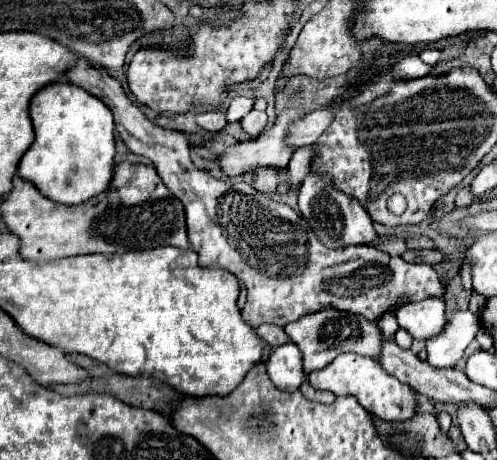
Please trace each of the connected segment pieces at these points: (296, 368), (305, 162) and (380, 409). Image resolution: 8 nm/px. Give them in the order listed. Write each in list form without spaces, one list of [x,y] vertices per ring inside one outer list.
[[[290,341],[272,349],[270,359],[266,361],[266,371],[272,383],[282,391],[296,391],[304,379],[302,355],[296,345]]]
[[[306,145],[306,147],[296,149],[294,157],[288,163],[288,173],[290,173],[288,185],[292,189],[298,189],[302,185],[302,179],[306,177],[306,173],[310,173],[310,167],[312,167],[312,159],[314,159],[316,149],[318,149],[316,145]]]
[[[342,353],[324,369],[312,371],[308,375],[308,381],[314,389],[326,389],[326,391],[332,391],[334,395],[354,395],[366,411],[370,411],[372,415],[384,421],[404,421],[406,417],[414,415],[416,399],[414,399],[412,389],[406,383],[398,381],[396,377],[386,375],[386,371],[372,357],[362,357],[356,353]]]

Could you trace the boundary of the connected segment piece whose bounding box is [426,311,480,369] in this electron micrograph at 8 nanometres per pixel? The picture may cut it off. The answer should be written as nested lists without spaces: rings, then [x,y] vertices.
[[[458,311],[448,321],[446,333],[426,341],[428,363],[436,369],[452,369],[462,359],[464,349],[480,331],[480,319],[472,311]]]

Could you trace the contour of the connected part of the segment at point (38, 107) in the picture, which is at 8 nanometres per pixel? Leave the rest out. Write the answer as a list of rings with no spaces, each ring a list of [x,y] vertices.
[[[52,83],[30,103],[36,139],[18,165],[18,175],[34,183],[48,199],[64,205],[84,203],[106,191],[114,175],[114,121],[110,109],[72,83]]]

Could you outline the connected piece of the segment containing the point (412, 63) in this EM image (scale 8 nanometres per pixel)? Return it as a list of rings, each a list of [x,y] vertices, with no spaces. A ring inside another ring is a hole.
[[[408,55],[408,57],[400,59],[390,71],[392,71],[394,81],[410,81],[410,79],[428,75],[432,69],[430,69],[430,65],[422,65],[418,55]]]

